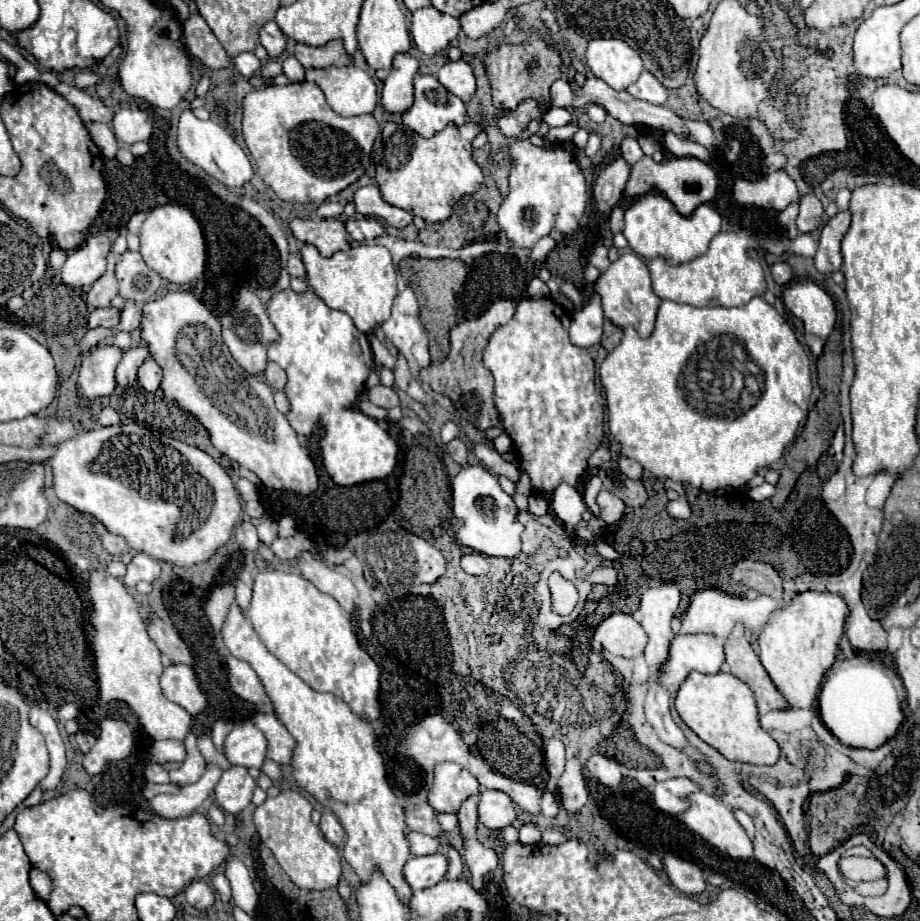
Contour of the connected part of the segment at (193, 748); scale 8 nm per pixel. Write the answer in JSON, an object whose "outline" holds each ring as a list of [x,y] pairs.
{"outline":[[[193,733],[187,735],[185,739],[185,747],[187,747],[187,759],[181,763],[179,769],[171,769],[169,771],[169,777],[173,783],[177,783],[179,787],[181,785],[189,785],[189,783],[195,783],[203,771],[205,771],[205,759],[203,755],[199,753],[197,749],[197,737]]]}

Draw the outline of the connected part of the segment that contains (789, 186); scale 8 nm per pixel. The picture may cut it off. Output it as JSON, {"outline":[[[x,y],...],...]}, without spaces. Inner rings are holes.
{"outline":[[[781,169],[767,173],[757,181],[737,179],[733,185],[735,201],[745,207],[783,211],[791,201],[799,197],[795,181]]]}

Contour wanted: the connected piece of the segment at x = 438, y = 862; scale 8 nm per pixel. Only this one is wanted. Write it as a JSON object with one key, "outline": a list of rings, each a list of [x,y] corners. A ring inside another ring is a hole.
{"outline":[[[443,853],[435,855],[423,855],[423,857],[411,857],[405,863],[405,879],[413,887],[413,891],[433,887],[435,883],[445,879],[447,873],[447,857]]]}

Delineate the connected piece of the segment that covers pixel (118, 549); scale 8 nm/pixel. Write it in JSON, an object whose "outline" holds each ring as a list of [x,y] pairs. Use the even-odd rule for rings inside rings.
{"outline":[[[109,531],[101,537],[101,541],[103,541],[103,547],[105,547],[111,555],[121,555],[121,553],[127,551],[127,543],[125,543],[125,539],[119,537],[119,535],[111,535]]]}

